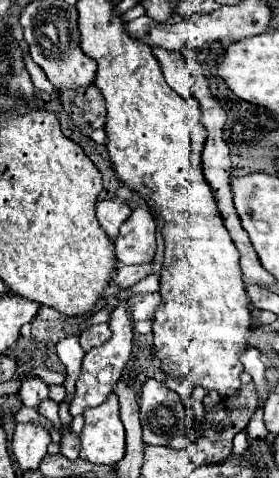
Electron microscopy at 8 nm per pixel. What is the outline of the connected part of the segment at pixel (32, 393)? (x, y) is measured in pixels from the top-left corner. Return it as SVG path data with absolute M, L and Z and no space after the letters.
M33 377L33 379L23 381L19 395L21 395L21 399L23 399L23 405L25 405L25 407L37 409L37 407L41 405L41 401L49 399L49 387L47 387L41 379Z

